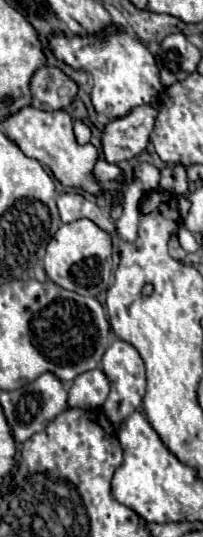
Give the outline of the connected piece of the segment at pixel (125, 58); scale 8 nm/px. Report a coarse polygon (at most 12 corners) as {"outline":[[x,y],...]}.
{"outline":[[86,46],[64,62],[92,74],[94,110],[124,116],[164,92],[154,56]]}

